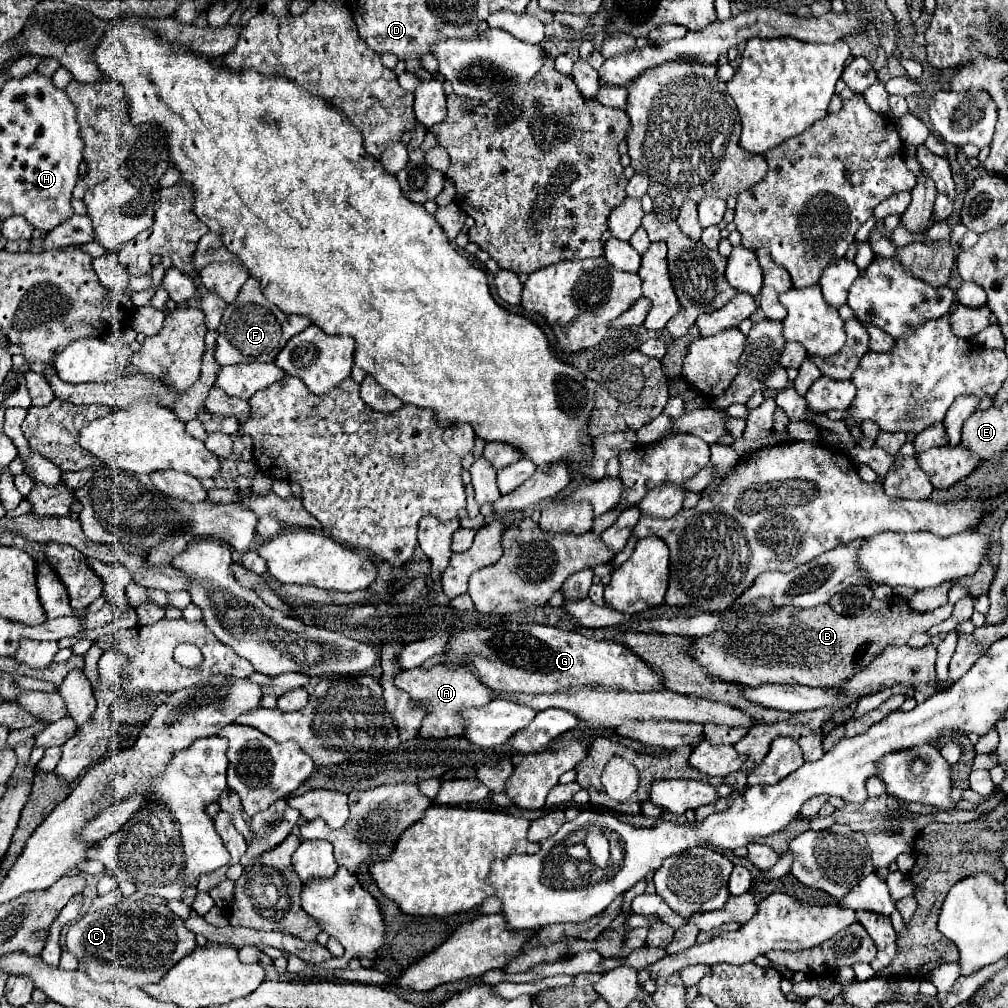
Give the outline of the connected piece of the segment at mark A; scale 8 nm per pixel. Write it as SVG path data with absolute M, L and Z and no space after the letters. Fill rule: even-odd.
M441 664L433 666L431 670L413 668L407 672L399 672L395 676L395 686L403 692L407 692L413 700L421 702L427 708L427 714L423 718L419 736L421 738L451 738L451 736L463 736L463 724L459 724L457 714L465 708L485 706L489 702L489 690L481 684L481 680L471 672L471 668L443 668Z

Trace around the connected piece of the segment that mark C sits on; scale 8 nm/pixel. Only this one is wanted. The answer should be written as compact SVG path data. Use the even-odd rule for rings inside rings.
M129 902L123 906L109 906L87 912L75 920L67 930L67 950L79 960L79 970L95 982L111 980L111 962L129 970L129 984L137 984L135 972L165 974L179 960L197 948L195 934L187 930L183 920L175 916L165 904L157 902Z

